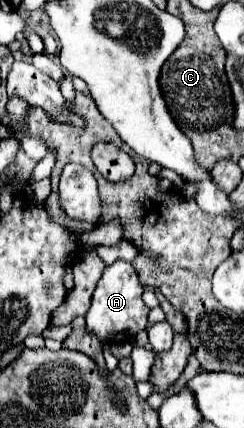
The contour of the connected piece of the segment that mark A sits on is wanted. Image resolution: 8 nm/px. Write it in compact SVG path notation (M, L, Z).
M114 261L108 265L96 285L92 295L92 305L86 313L86 329L92 331L104 343L128 343L134 335L148 325L150 309L142 301L142 285L138 281L138 273L128 261Z

